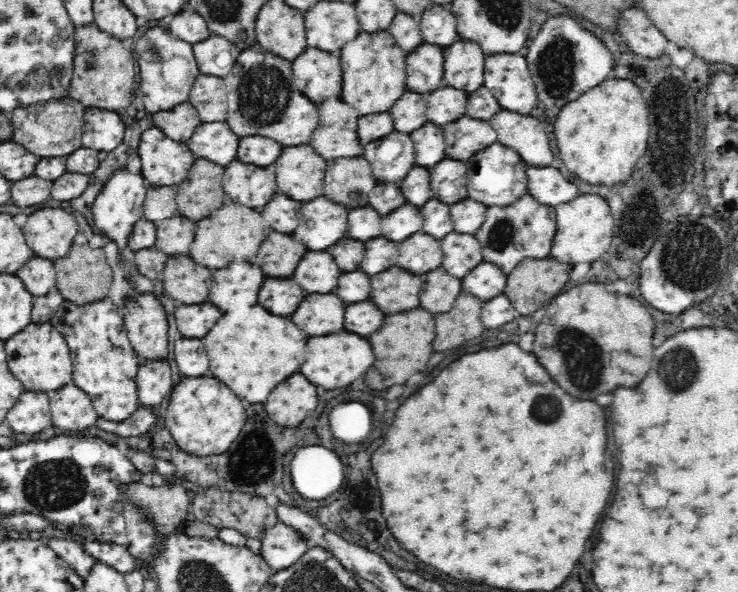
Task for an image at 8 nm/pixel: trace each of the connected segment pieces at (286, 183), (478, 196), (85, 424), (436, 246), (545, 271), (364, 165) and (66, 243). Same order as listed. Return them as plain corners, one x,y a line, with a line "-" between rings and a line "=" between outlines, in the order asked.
290,146
284,148
276,166
276,184
278,190
290,196
292,200
312,200
324,194
324,170
326,170
326,159
320,158
310,146
=
498,141
478,151
467,161
467,196
489,206
508,206
524,195
527,189
527,164
519,154
=
68,383
57,391
48,391
51,423
62,430
84,430
95,426
99,419
97,411
90,402
90,396
84,394
74,383
=
412,234
398,246
398,266
412,274
424,274
438,268
444,258
440,241
429,234
=
552,257
525,259
507,275
504,294
520,314
532,314
566,286
572,267
=
336,158
326,170
326,196
332,202
356,208
368,204
368,192
376,186
370,164
358,158
=
63,206
57,208
43,208
37,210
34,214
28,215
28,222
22,228
28,246
42,258
48,258
55,261
64,258
73,247
74,236
77,234
78,223
72,213
68,213

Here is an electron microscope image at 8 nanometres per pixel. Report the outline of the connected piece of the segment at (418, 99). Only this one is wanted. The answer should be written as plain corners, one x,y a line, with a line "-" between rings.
406,92
392,108
390,114
394,118
394,128
398,132
412,132
424,126
426,118
426,100
422,94
416,92

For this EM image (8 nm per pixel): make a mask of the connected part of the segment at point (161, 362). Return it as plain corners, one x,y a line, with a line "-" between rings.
166,359
144,360
141,363
136,375
137,398
142,406
150,408
158,406
164,402
166,396
171,396
174,382
170,377
170,364

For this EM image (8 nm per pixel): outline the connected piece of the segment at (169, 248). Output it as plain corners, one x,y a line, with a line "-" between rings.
172,217
155,223
157,239
154,248
168,255
188,254
194,240
194,222
186,217

